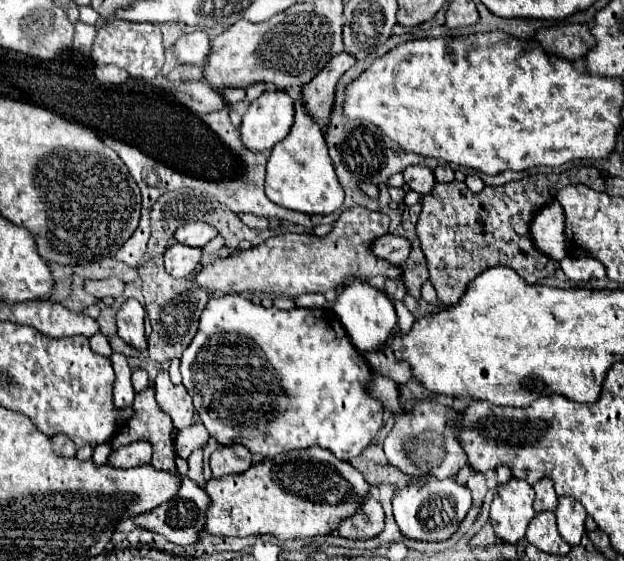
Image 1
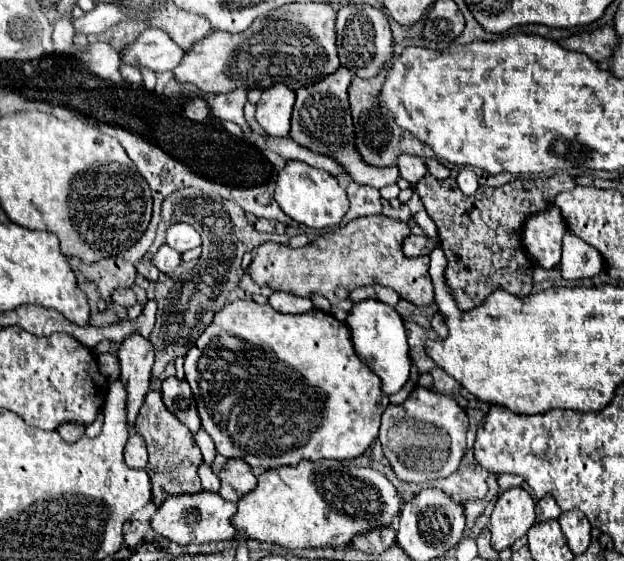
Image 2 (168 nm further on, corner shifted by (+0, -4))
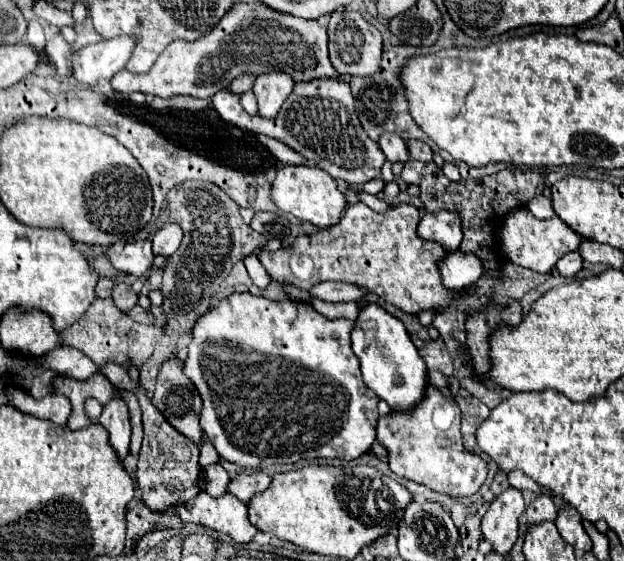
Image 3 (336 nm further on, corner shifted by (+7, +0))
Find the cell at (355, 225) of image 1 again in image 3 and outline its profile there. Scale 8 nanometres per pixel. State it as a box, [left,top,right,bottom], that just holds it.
[258,202,452,314]

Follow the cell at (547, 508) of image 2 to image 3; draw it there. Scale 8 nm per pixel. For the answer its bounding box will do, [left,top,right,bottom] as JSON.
[526,494,556,524]

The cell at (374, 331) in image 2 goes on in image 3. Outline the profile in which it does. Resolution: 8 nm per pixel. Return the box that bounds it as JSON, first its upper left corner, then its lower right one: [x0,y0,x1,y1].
[352,302,428,410]

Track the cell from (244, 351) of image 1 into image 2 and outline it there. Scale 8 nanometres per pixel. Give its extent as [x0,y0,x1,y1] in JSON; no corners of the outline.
[185,300,387,468]

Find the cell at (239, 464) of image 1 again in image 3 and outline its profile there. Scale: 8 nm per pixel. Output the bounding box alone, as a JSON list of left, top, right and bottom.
[228,472,272,502]

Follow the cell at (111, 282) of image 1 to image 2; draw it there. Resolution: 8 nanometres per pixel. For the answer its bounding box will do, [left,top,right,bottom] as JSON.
[113,288,137,308]

